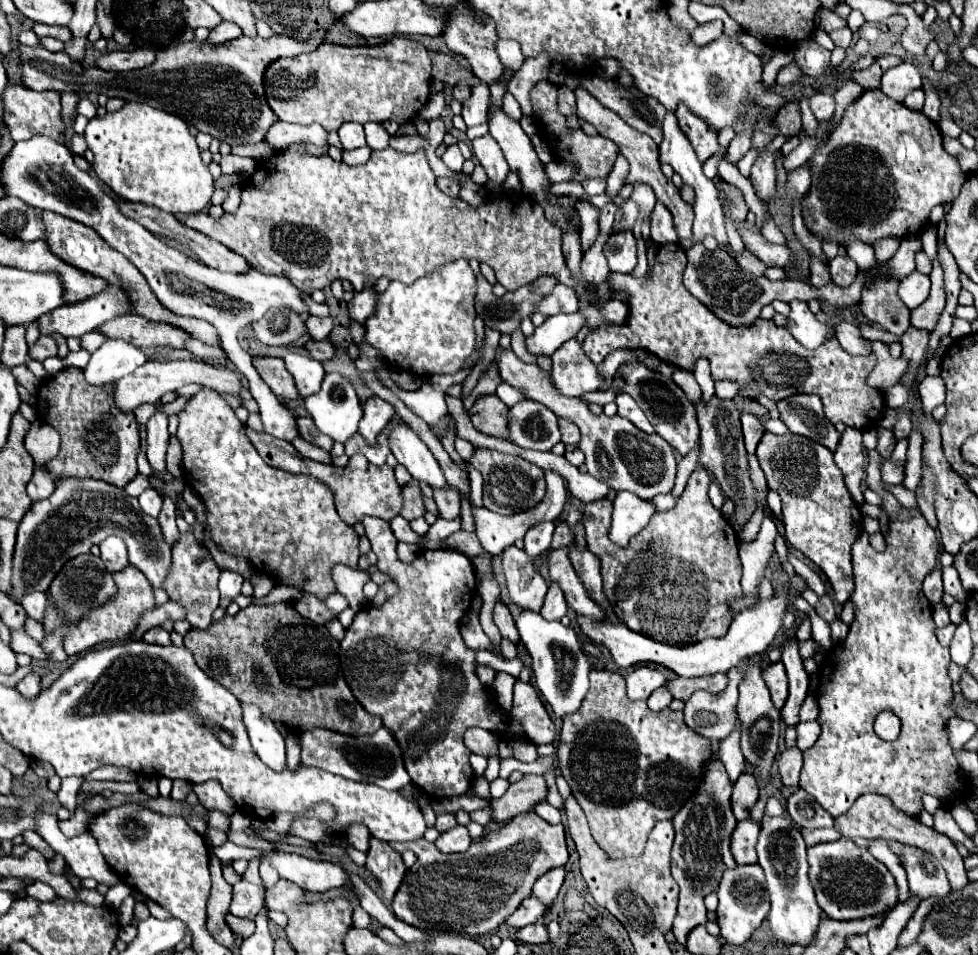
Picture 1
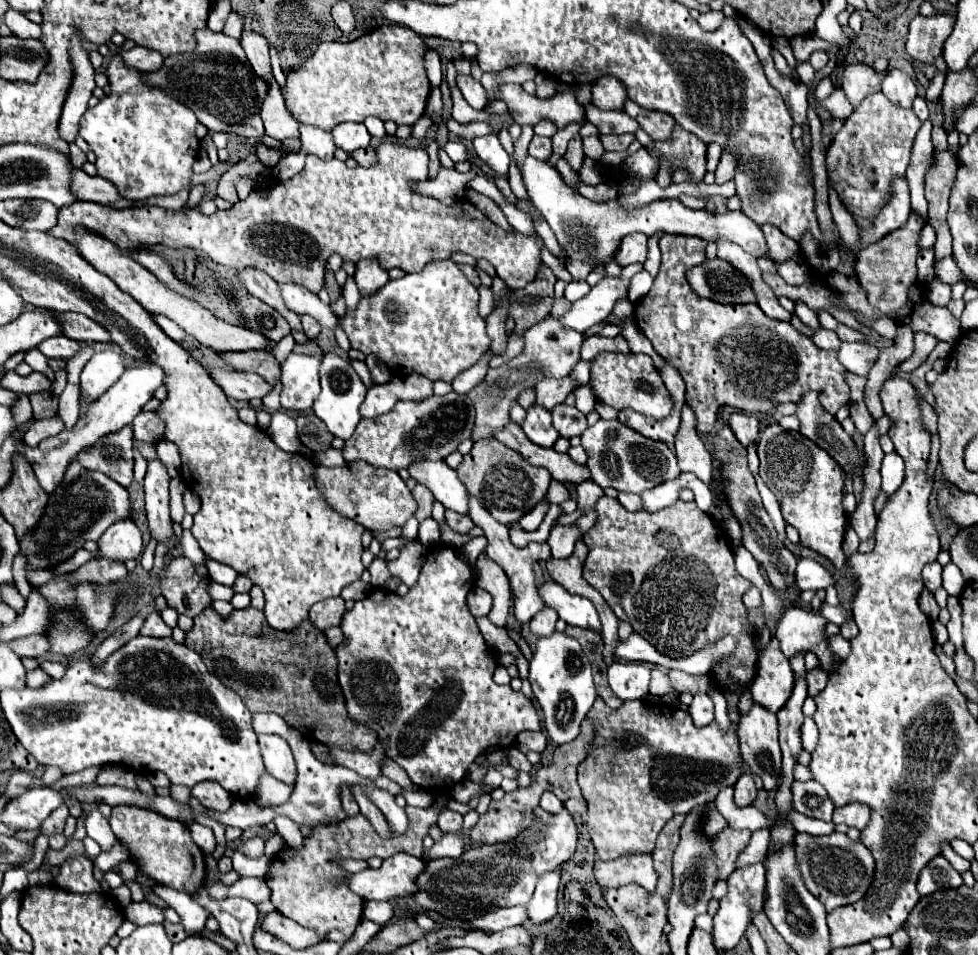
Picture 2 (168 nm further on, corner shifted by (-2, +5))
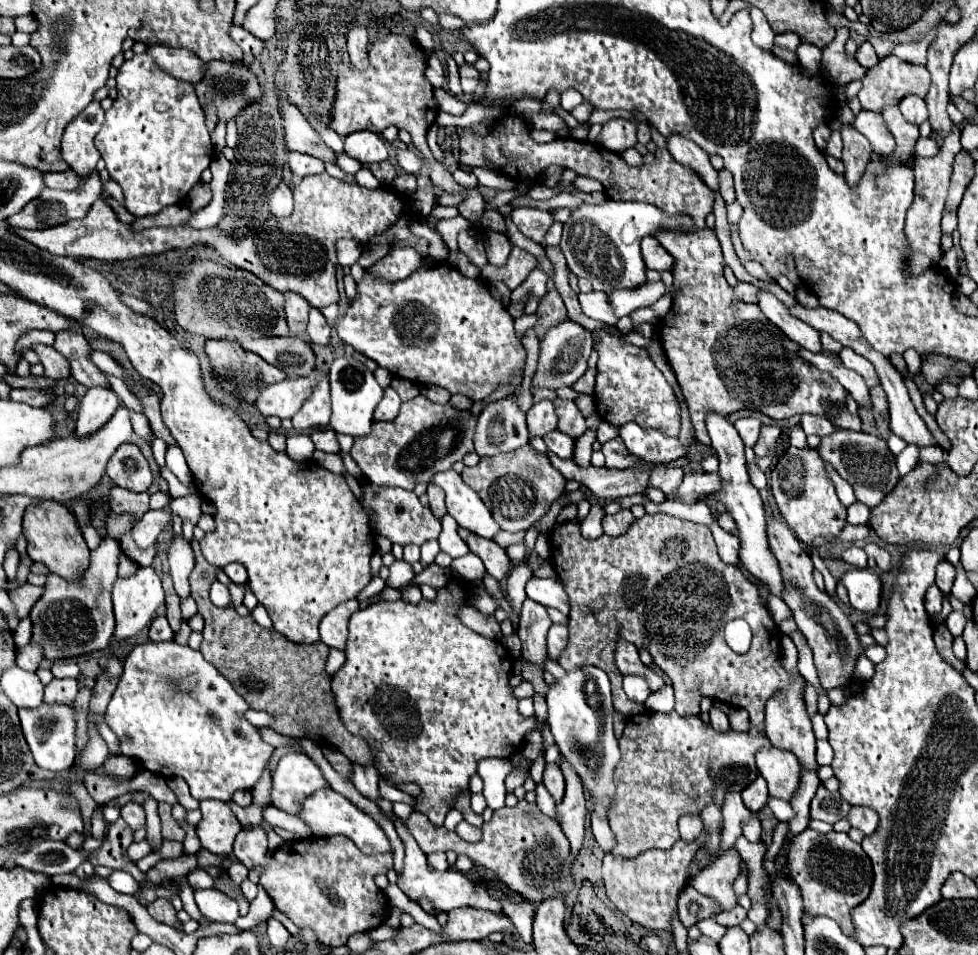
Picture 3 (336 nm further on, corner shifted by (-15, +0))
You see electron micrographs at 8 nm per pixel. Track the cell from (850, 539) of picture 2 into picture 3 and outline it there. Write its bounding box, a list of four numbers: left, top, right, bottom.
[841,547,867,569]

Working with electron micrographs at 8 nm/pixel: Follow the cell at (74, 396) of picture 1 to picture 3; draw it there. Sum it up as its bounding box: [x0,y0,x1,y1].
[107,445,153,493]

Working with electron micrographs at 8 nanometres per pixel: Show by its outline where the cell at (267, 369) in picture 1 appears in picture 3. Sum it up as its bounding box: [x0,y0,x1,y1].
[205,339,285,405]

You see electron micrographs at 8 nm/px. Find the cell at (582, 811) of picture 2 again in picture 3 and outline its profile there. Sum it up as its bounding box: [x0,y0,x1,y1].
[591,817,615,851]

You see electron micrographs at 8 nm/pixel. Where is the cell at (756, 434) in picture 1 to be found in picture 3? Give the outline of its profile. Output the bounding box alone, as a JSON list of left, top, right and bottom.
[735,419,761,447]

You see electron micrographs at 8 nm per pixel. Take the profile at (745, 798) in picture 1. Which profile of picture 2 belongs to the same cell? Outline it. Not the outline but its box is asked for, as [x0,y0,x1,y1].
[734,774,756,808]

